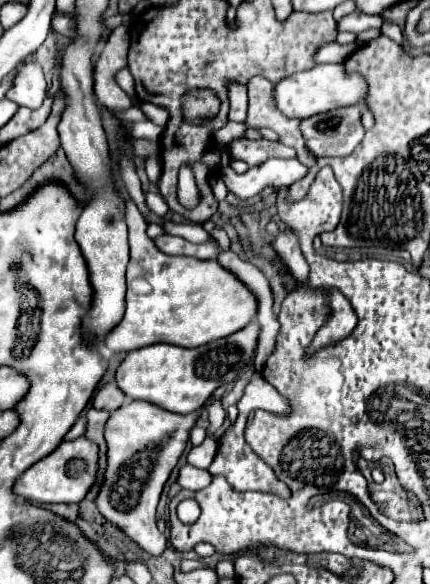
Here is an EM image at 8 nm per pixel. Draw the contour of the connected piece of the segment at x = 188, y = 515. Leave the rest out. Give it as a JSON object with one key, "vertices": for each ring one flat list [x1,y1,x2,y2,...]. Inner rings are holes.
{"vertices":[[186,499,177,507,177,516,180,520,185,520,187,524,194,523,200,516,201,509,194,499]]}

